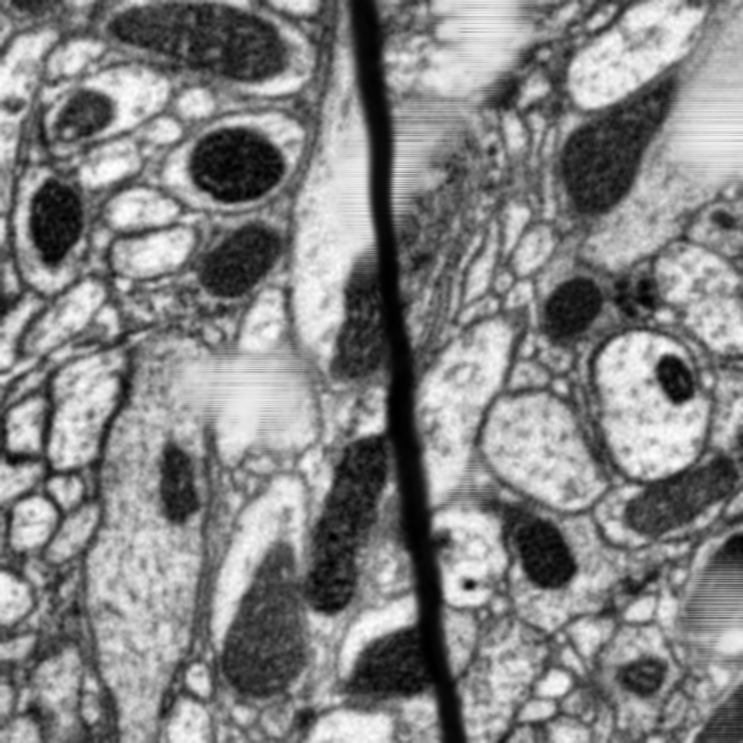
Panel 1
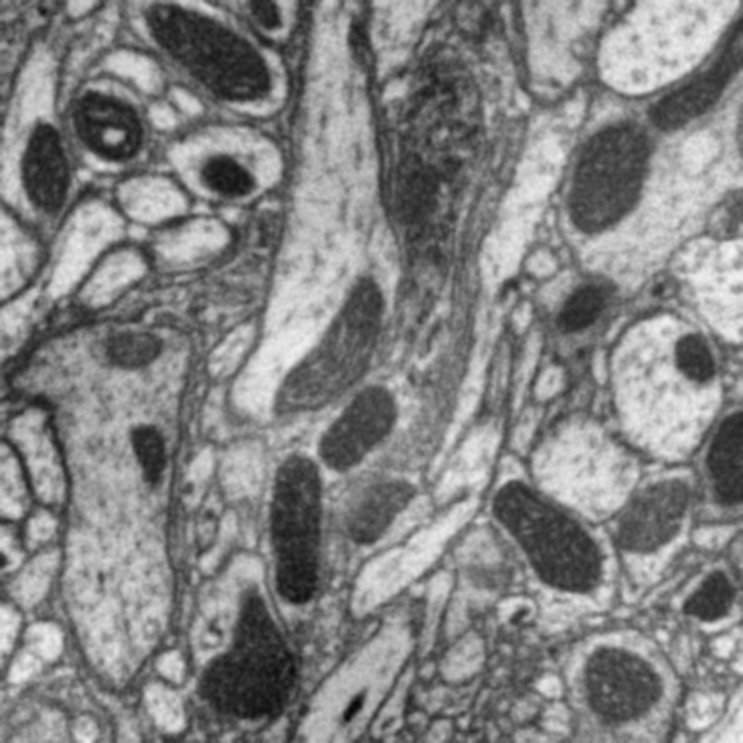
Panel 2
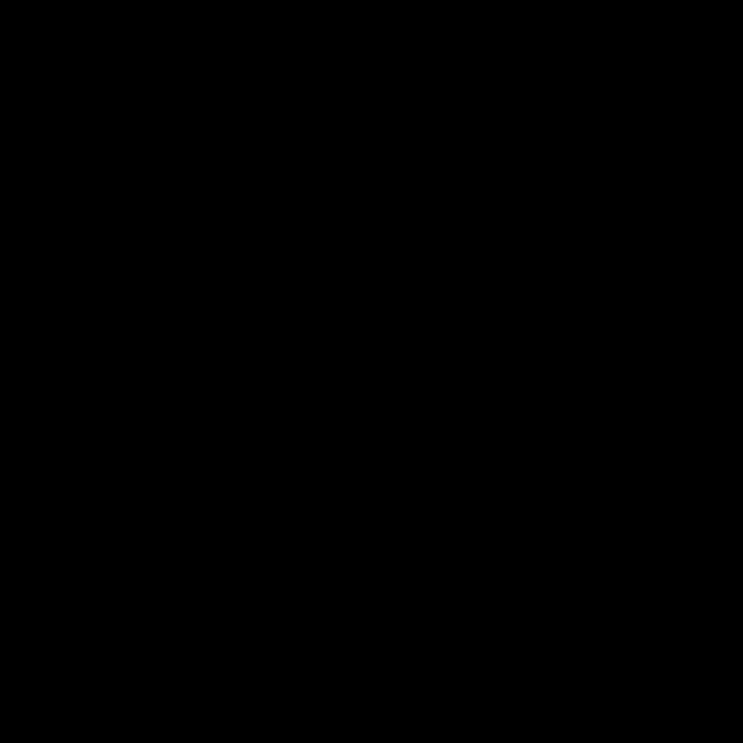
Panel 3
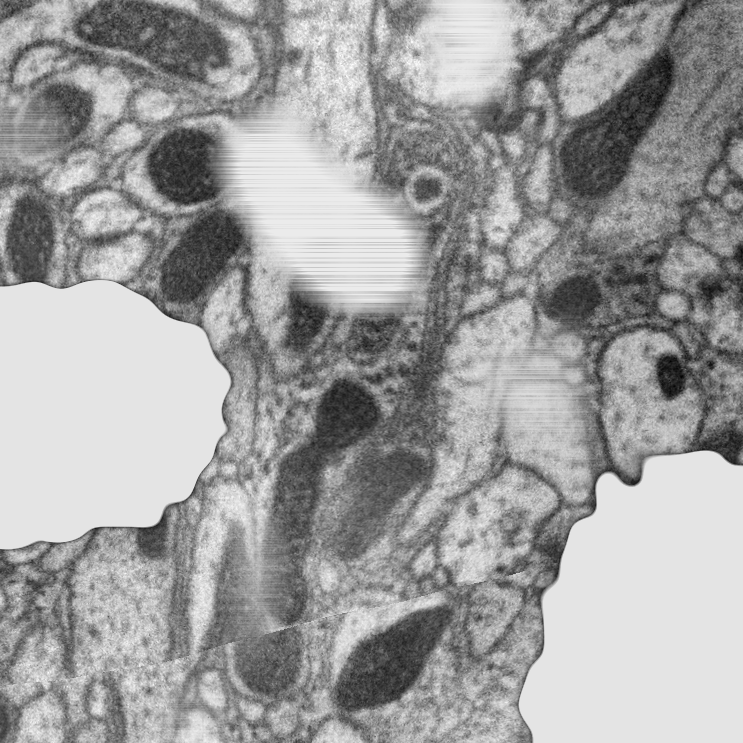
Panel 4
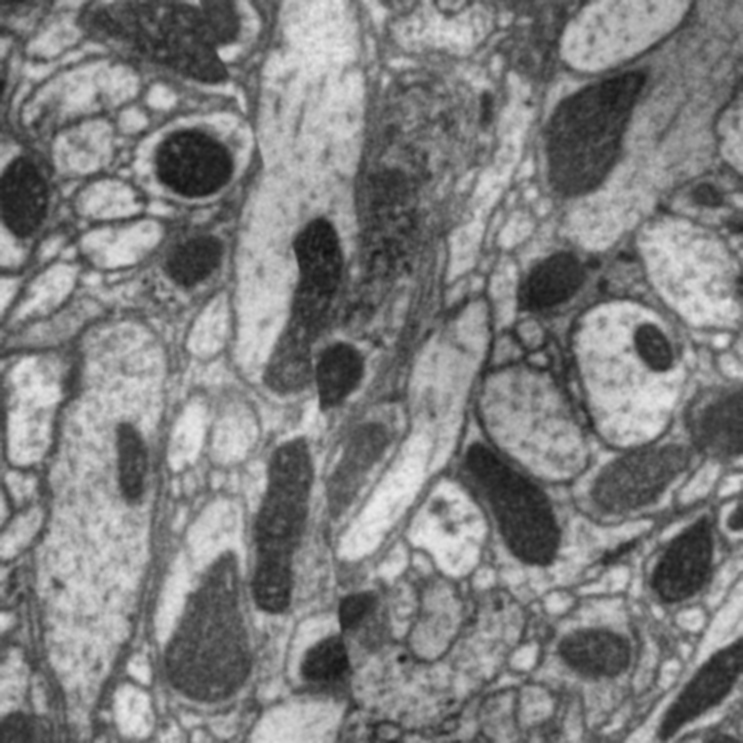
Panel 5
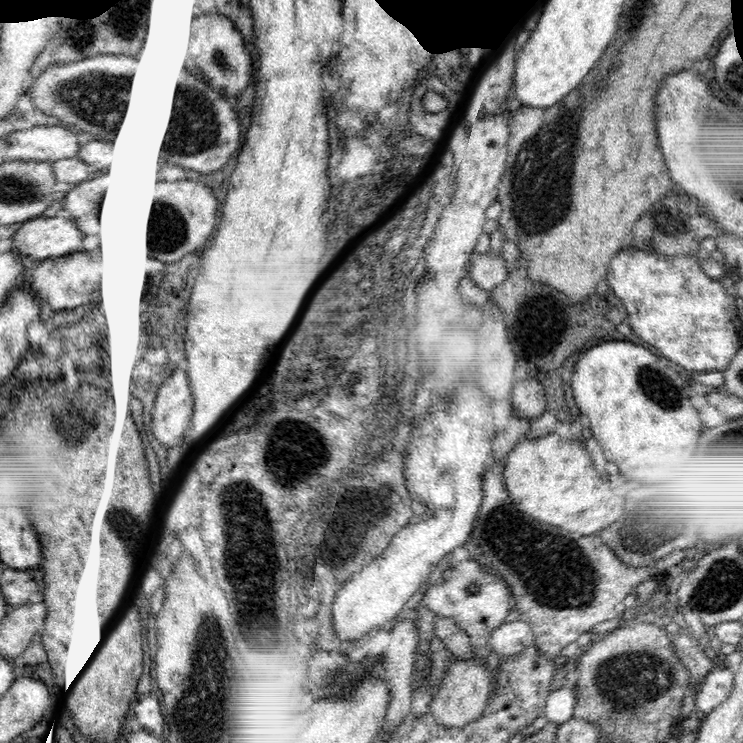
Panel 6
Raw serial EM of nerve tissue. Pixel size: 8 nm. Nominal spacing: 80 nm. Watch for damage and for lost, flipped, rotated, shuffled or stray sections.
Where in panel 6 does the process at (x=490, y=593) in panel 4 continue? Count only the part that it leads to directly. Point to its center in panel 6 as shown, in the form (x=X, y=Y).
(x=465, y=691)

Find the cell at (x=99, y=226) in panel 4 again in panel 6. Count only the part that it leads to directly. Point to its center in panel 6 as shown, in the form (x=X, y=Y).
(x=48, y=237)

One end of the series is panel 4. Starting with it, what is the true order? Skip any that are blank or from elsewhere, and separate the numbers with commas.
4, 1, 5, 6, 2

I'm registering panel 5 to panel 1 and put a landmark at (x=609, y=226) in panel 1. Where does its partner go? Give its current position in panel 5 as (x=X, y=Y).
(x=596, y=197)

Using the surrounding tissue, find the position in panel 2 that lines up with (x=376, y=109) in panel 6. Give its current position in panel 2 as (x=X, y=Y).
(x=412, y=24)

